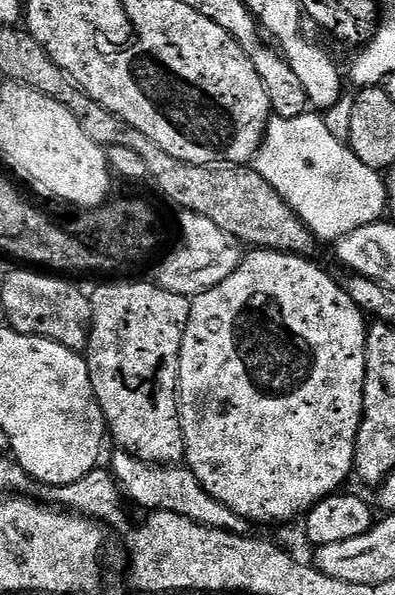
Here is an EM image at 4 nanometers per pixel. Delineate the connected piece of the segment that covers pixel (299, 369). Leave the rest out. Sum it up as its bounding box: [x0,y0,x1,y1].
[177,249,369,521]

